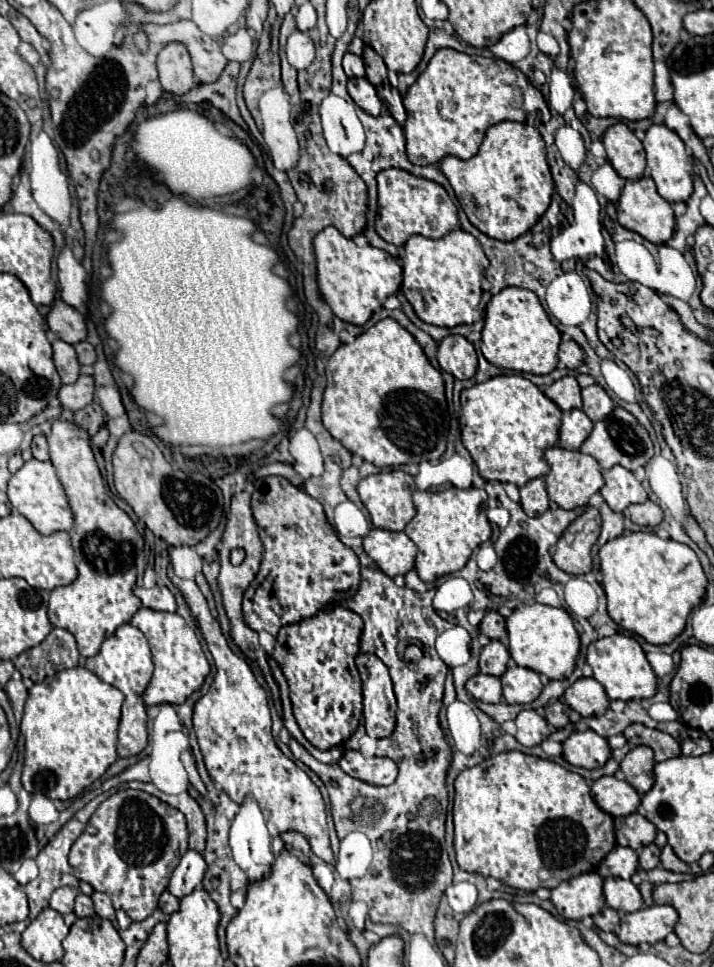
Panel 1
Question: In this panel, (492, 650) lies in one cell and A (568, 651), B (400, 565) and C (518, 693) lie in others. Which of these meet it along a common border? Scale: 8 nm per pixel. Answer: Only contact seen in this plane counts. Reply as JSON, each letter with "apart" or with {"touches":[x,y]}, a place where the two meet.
{"A":{"touches":[509,652]},"B":"apart","C":{"touches":[505,669]}}

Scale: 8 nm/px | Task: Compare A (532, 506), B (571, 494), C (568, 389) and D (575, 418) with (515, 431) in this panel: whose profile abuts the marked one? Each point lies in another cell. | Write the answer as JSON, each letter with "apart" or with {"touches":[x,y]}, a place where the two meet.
{"A":{"touches":[530,480]},"B":{"touches":[546,460]},"C":{"touches":[551,400]},"D":{"touches":[559,428]}}

